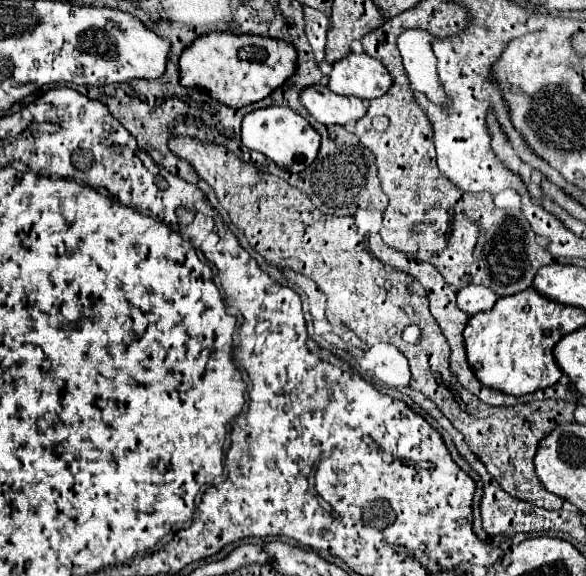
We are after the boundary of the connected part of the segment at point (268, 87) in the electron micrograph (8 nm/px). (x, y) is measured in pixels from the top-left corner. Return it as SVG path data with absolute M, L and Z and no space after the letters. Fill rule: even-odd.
M210 33L198 37L180 57L180 83L210 93L212 99L240 109L268 97L296 73L298 53L288 41L254 33Z

